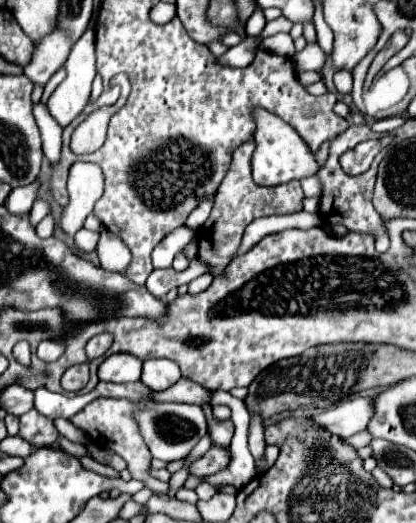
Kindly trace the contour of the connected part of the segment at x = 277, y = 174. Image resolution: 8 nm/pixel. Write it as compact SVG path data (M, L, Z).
M255 109L255 143L257 149L253 153L251 159L251 167L253 167L253 181L257 185L281 185L293 179L303 179L303 177L311 177L319 171L319 163L315 159L315 155L309 151L307 143L301 139L301 135L289 125L285 123L281 117L265 111L265 109Z

